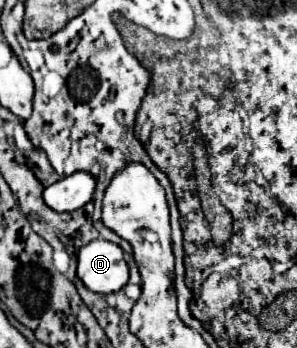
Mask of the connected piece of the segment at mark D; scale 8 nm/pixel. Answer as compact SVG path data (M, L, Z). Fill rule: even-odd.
M97 238L79 250L77 276L91 292L111 294L127 284L129 266L117 244Z

